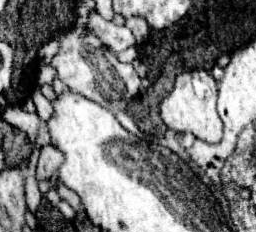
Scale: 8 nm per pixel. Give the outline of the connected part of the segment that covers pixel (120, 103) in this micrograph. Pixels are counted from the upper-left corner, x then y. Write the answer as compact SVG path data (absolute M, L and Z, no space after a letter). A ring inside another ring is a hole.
M70 30L60 36L62 48L54 56L52 66L58 72L58 78L76 94L86 96L92 102L98 102L100 106L108 108L116 116L126 116L126 102L130 102L140 88L140 76L132 68L132 64L122 64L94 34L88 30Z

